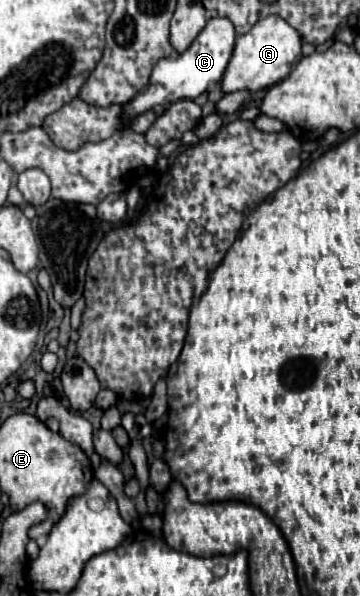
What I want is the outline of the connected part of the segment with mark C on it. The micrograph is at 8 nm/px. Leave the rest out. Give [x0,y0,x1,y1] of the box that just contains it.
[125,18,237,124]

